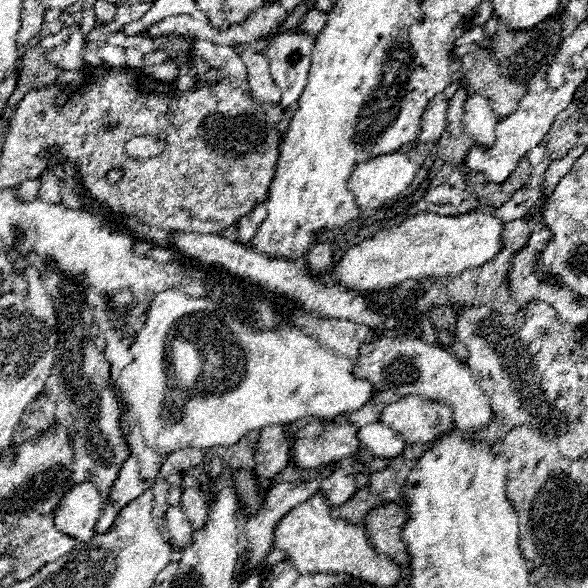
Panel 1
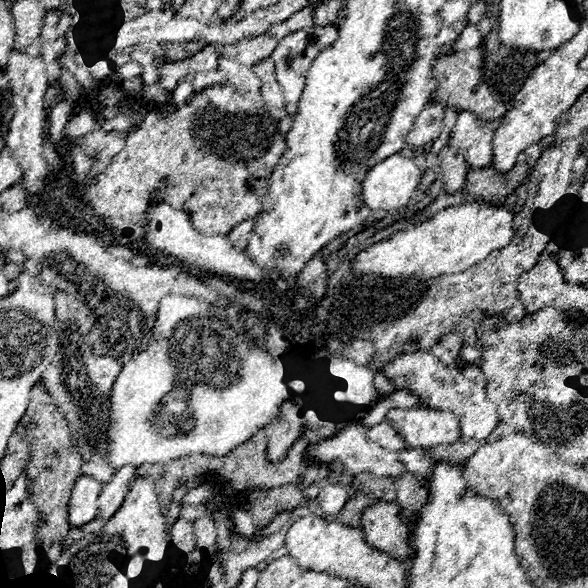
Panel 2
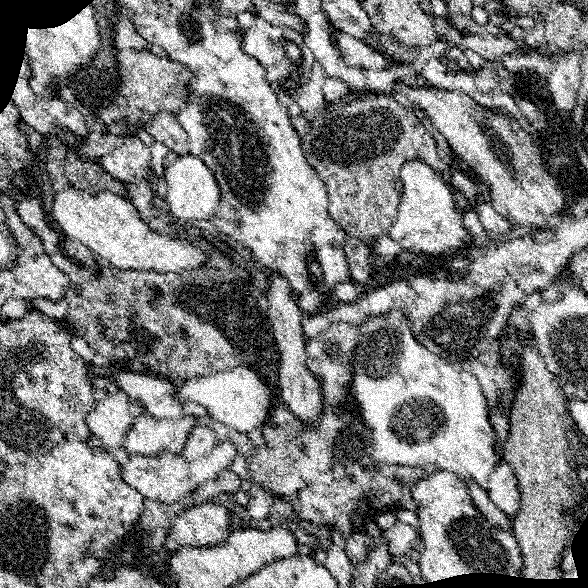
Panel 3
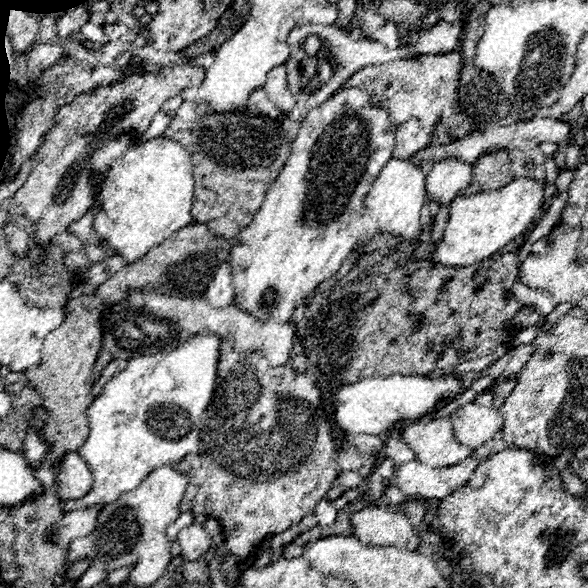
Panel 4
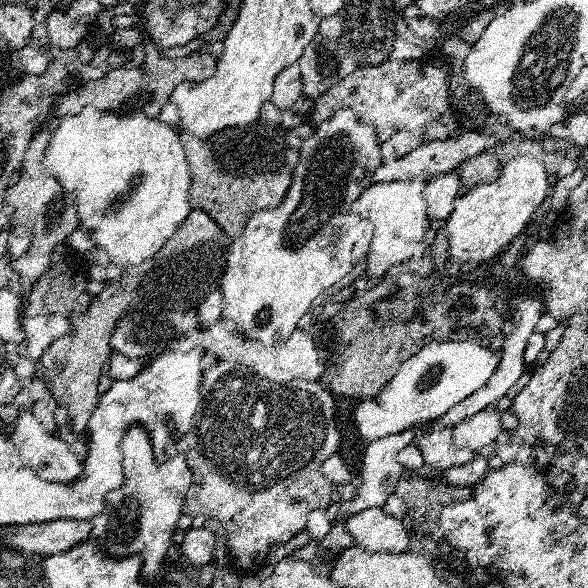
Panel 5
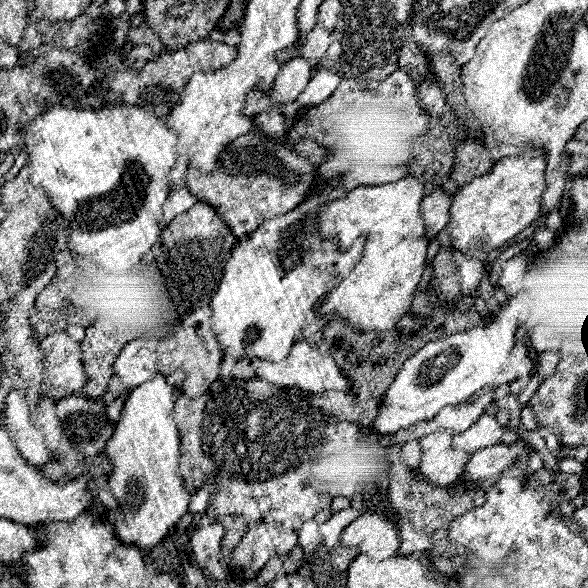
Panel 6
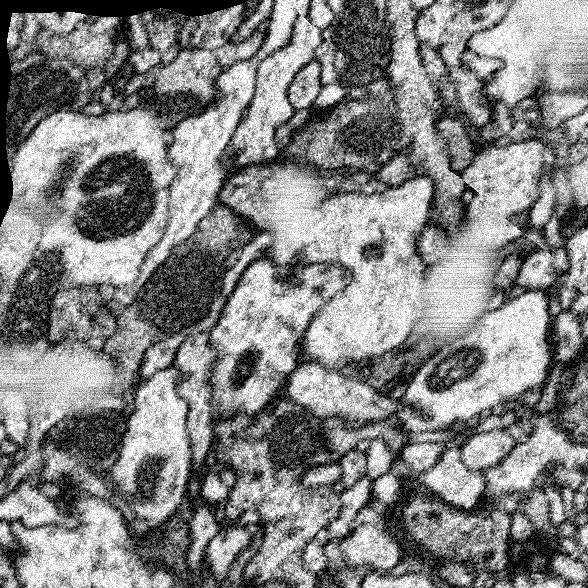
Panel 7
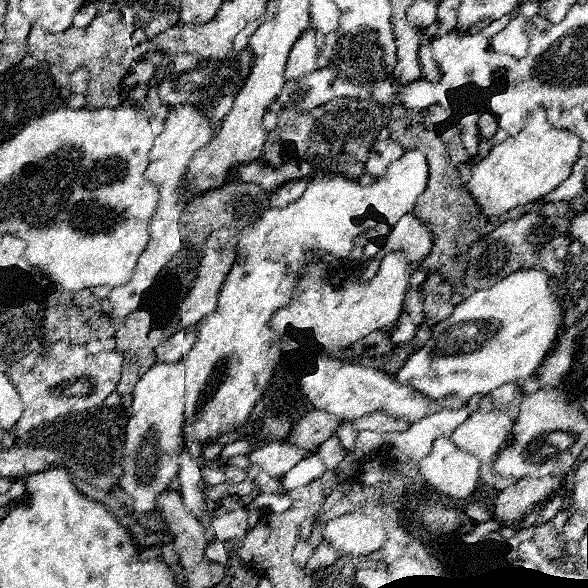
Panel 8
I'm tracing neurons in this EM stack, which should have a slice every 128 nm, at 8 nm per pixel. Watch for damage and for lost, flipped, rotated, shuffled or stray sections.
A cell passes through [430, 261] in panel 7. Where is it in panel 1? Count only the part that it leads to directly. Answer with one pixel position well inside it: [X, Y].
[479, 122]

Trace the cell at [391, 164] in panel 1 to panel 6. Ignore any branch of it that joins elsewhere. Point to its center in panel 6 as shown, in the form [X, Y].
[381, 289]

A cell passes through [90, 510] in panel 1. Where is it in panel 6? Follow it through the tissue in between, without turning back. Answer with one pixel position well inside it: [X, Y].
[17, 418]

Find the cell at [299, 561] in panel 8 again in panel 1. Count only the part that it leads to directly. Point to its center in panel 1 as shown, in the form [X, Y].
[339, 488]

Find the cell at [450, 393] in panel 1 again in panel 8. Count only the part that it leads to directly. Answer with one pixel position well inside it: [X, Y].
[485, 433]

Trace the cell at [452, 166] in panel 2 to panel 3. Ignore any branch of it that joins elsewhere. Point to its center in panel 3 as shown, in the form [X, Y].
[139, 194]

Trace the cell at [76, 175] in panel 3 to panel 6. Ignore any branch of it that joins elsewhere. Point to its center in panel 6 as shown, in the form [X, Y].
[472, 160]

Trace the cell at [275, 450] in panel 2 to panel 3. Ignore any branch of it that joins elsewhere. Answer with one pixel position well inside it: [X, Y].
[298, 389]

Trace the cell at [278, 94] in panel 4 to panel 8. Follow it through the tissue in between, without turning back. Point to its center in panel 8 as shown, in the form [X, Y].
[303, 57]

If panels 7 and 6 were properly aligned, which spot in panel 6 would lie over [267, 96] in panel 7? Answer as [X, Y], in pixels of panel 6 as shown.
[259, 87]

